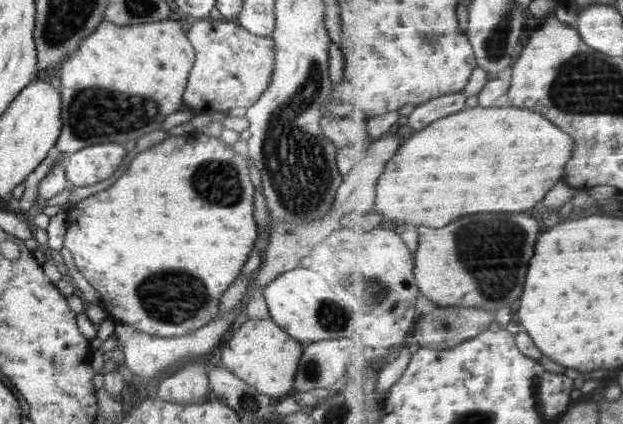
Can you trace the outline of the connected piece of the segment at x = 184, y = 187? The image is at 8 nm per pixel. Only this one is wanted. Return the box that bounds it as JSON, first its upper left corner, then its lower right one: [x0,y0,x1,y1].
[63,132,258,336]

